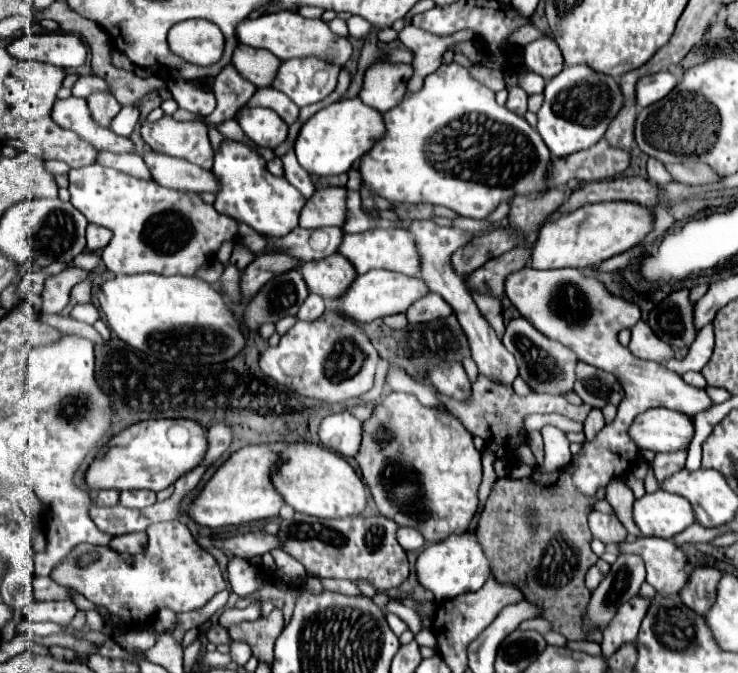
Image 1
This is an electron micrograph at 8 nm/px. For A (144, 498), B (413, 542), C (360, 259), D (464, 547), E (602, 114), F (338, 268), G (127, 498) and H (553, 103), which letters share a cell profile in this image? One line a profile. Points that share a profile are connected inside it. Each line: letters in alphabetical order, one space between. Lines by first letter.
A G
B
C
D
E H
F

